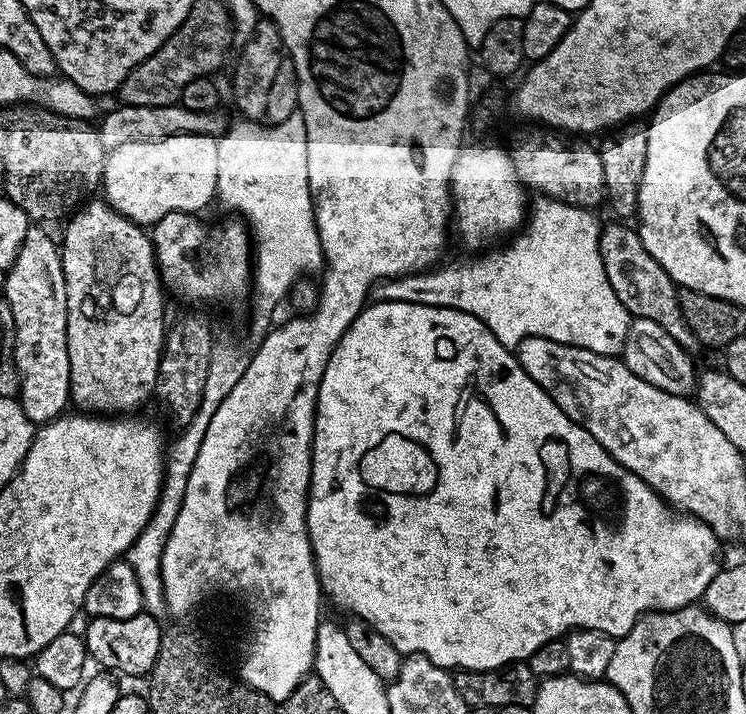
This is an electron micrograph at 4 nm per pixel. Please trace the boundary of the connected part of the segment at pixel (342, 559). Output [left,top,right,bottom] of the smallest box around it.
[308,302,722,670]

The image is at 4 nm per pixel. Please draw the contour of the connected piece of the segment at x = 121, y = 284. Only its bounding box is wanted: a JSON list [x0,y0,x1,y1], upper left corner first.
[60,198,166,414]

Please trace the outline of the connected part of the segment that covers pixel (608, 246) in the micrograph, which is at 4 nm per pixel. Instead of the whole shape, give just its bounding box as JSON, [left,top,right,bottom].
[600,222,697,350]

